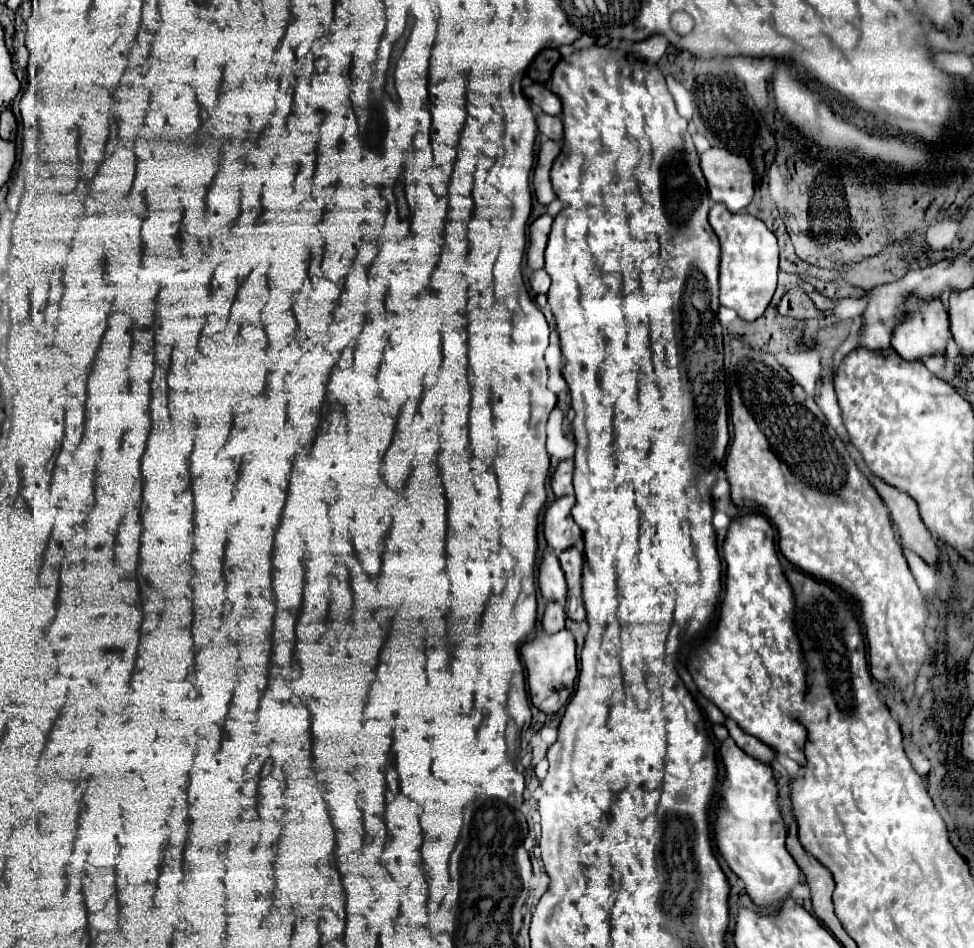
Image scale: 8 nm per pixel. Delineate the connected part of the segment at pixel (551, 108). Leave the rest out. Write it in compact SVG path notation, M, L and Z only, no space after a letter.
M534 83L530 87L524 87L524 95L528 97L530 103L540 107L548 115L560 115L562 113L562 101L546 85Z

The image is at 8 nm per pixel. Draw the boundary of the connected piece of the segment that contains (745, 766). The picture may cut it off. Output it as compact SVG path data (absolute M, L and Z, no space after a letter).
M732 739L722 743L726 777L722 783L722 805L716 817L716 845L730 869L744 881L754 905L776 913L790 891L806 883L802 869L786 849L788 825L778 805L778 783L772 767L748 757Z

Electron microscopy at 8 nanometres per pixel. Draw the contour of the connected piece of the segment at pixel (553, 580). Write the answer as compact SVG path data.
M552 551L544 553L542 565L540 565L540 575L538 575L538 583L540 583L540 591L548 601L558 601L564 603L566 595L568 595L568 585L566 585L566 577L562 573L560 561Z

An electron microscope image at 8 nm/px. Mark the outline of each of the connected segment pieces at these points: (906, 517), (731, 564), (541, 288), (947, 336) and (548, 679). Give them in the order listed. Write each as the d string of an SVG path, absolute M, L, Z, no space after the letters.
M872 477L872 485L878 491L878 495L882 497L884 505L888 507L894 523L900 529L900 541L902 547L916 553L918 557L922 557L930 567L938 567L940 563L940 547L936 545L936 541L932 539L930 531L926 529L920 513L918 513L918 503L898 491L896 487L884 483L880 477Z
M746 515L740 517L738 523L740 525L730 525L724 541L726 593L720 607L718 627L704 645L692 651L688 671L698 691L728 719L736 721L740 729L804 767L806 729L798 721L798 713L802 699L806 697L806 661L802 661L802 647L798 645L794 629L794 591L782 573L774 547L774 529L768 519L762 515Z
M538 269L530 275L530 287L534 293L548 293L548 287L550 287L550 277L544 269Z
M940 299L928 301L926 305L920 301L914 301L910 305L910 313L892 335L892 349L898 351L900 357L906 361L922 361L922 357L934 357L934 355L946 355L946 345L952 339L952 333L948 329L948 313L944 311L944 305Z
M562 629L554 635L536 635L534 639L526 641L520 649L520 655L526 665L528 673L528 691L534 707L538 707L542 713L558 713L560 707L564 707L574 693L574 681L578 677L578 665L576 665L576 641L568 629Z

